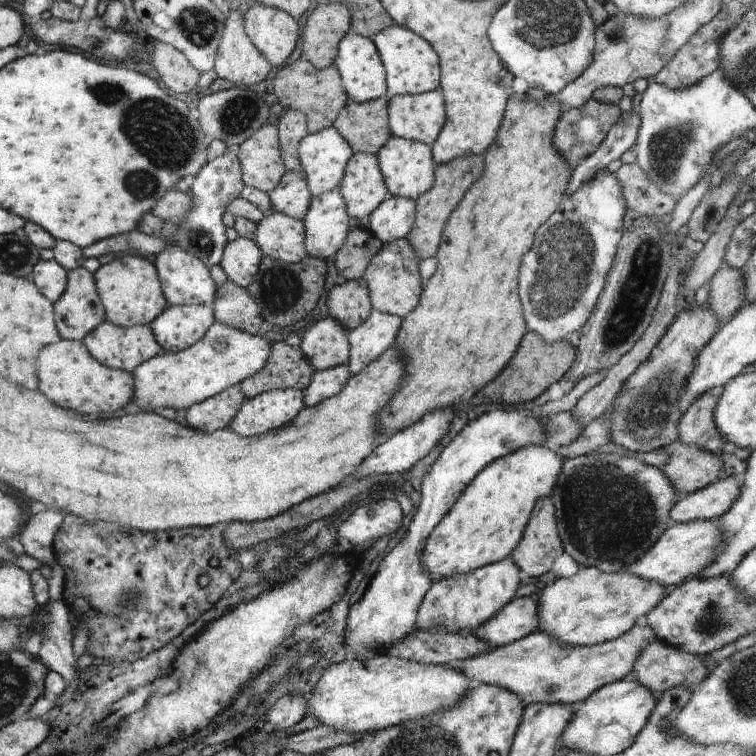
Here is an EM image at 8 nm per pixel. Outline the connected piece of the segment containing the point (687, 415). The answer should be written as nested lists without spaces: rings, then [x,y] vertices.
[[[709,392],[699,396],[683,411],[678,422],[679,440],[682,444],[696,446],[708,452],[719,454],[725,444],[725,438],[714,425],[714,410],[718,396]]]

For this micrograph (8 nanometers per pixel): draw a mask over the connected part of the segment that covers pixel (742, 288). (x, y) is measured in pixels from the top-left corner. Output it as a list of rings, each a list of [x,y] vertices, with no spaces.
[[[724,264],[708,281],[710,310],[716,314],[718,321],[729,319],[739,311],[746,301],[746,284],[742,268],[730,268]]]

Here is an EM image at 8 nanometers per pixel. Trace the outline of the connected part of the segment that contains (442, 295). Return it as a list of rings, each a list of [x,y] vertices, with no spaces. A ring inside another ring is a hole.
[[[529,89],[526,92],[516,94],[514,93],[512,97],[508,99],[506,104],[504,116],[502,119],[502,124],[496,133],[496,138],[494,142],[490,145],[490,148],[485,152],[485,162],[484,170],[480,175],[480,178],[470,186],[468,192],[464,195],[464,198],[458,203],[458,206],[450,214],[450,218],[446,221],[444,225],[444,230],[442,231],[442,242],[437,250],[438,264],[436,271],[430,277],[428,282],[423,288],[422,294],[417,308],[412,311],[406,318],[402,319],[402,324],[400,325],[398,336],[396,337],[396,346],[398,350],[404,354],[406,358],[406,388],[404,388],[404,380],[400,384],[400,390],[394,394],[392,402],[380,412],[380,432],[386,436],[386,432],[390,432],[388,436],[391,436],[394,432],[398,430],[404,430],[416,422],[422,420],[422,416],[432,412],[432,410],[440,410],[440,408],[448,408],[448,406],[459,405],[459,400],[462,398],[462,394],[474,384],[474,386],[484,386],[488,382],[494,380],[500,371],[510,362],[510,359],[518,346],[520,346],[520,341],[525,333],[528,331],[526,328],[526,320],[522,318],[522,306],[520,306],[520,300],[518,300],[518,266],[520,266],[520,258],[532,248],[532,240],[534,240],[534,232],[544,224],[551,217],[551,214],[556,212],[558,205],[565,198],[568,192],[568,183],[570,182],[570,175],[573,169],[570,164],[558,154],[552,138],[554,138],[554,130],[556,130],[556,125],[560,120],[563,112],[568,110],[568,106],[561,106],[560,102],[556,100],[548,100],[550,95],[546,95],[538,89]]]

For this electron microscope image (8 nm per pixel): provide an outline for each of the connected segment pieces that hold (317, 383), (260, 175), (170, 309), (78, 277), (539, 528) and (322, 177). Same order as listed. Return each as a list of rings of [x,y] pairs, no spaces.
[[[348,365],[315,371],[310,384],[303,391],[305,406],[316,406],[326,398],[338,394],[346,386],[351,375]]]
[[[266,122],[247,138],[235,153],[246,186],[272,192],[287,171],[280,154],[277,125]]]
[[[168,304],[166,310],[149,325],[166,353],[179,353],[196,344],[214,321],[212,307]]]
[[[86,267],[67,270],[67,285],[64,294],[53,303],[55,325],[62,339],[82,341],[102,321],[106,320],[100,295],[96,290],[93,273]]]
[[[538,498],[524,534],[510,557],[519,570],[533,577],[552,570],[554,560],[563,552],[552,498]]]
[[[333,126],[316,134],[308,133],[300,141],[297,150],[312,196],[340,186],[353,152]]]

